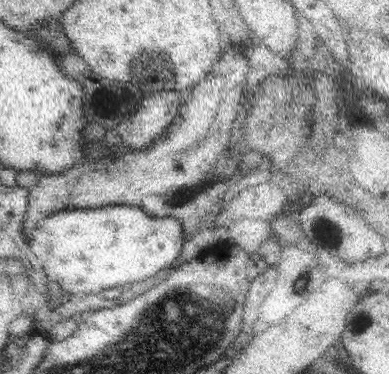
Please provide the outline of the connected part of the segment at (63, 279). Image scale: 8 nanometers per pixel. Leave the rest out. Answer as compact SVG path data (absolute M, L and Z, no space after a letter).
M137 204L134 208L130 208L130 206L112 206L112 208L100 208L100 210L66 210L62 214L56 212L54 216L46 216L34 226L30 247L31 251L36 255L37 261L41 264L44 274L47 276L50 284L50 297L65 297L72 294L96 294L100 290L118 288L118 286L124 286L128 282L138 282L136 289L139 289L166 274L184 258L183 233L179 222L173 218L148 216Z

